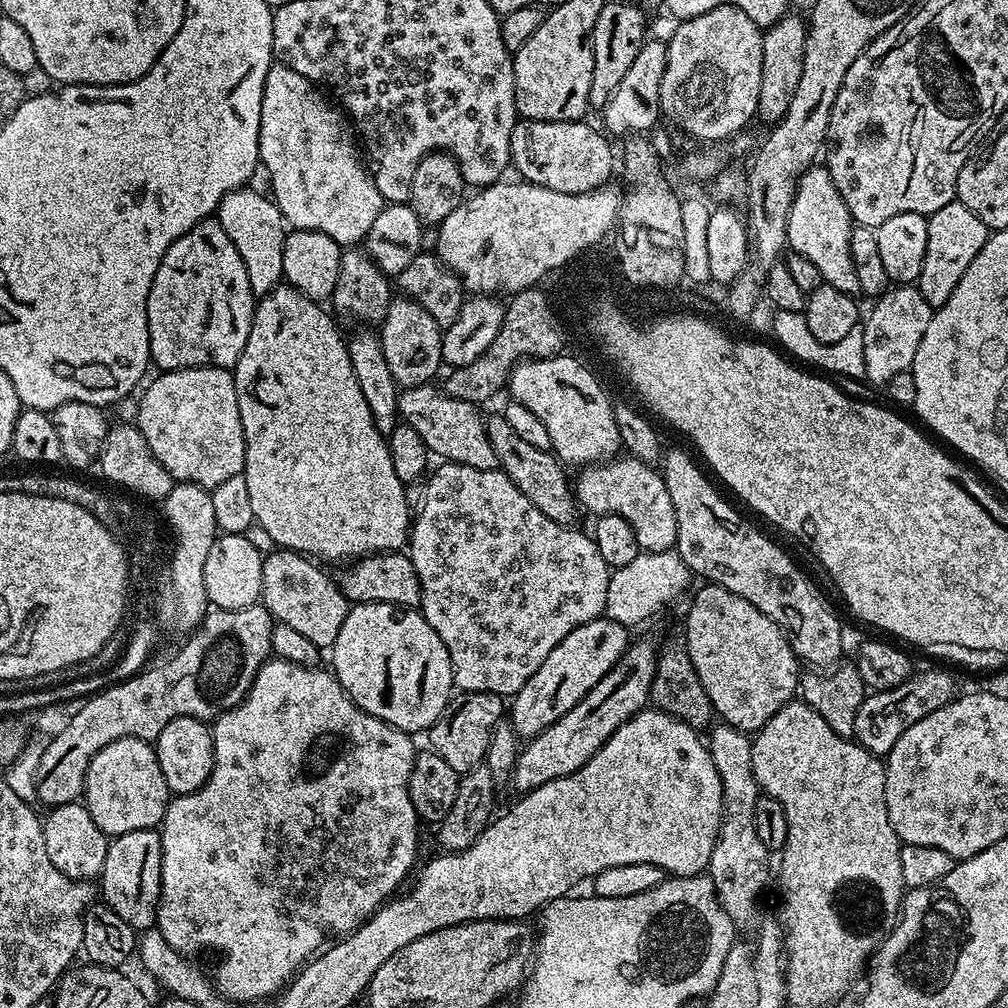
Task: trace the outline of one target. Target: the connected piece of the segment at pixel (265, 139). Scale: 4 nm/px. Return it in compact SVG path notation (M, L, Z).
M273 63L266 74L260 119L260 163L272 183L271 199L276 201L278 210L293 229L314 230L334 238L334 242L342 246L356 246L367 237L370 226L374 226L374 218L384 209L385 193L374 186L345 113L317 85L285 64Z

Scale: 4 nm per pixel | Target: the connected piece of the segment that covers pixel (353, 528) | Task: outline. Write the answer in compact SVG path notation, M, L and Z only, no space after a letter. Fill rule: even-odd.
M291 286L275 288L268 295L259 297L255 301L250 334L246 338L246 346L234 369L238 410L242 414L246 442L243 475L247 493L250 494L255 523L270 534L276 546L288 548L292 552L301 553L320 562L325 562L324 560L351 562L375 556L377 552L395 552L403 549L410 540L410 513L404 493L406 485L400 481L398 474L394 474L394 462L390 462L387 439L374 426L370 406L366 406L366 398L362 398L362 390L358 390L358 378L354 378L354 366L350 366L350 354L345 337L343 335L340 337L340 332L336 329L337 321L320 308L323 307L317 301L310 299L309 296L303 296L299 290Z

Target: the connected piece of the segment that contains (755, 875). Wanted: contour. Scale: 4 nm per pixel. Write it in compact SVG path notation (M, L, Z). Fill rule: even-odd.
M720 722L708 734L708 753L712 756L714 770L718 770L718 778L724 787L724 820L720 824L720 833L706 872L714 882L714 890L720 899L722 910L726 910L733 924L743 926L755 918L760 891L768 880L770 849L762 842L762 838L758 838L758 830L754 830L754 806L762 793L754 778L749 733L740 732Z

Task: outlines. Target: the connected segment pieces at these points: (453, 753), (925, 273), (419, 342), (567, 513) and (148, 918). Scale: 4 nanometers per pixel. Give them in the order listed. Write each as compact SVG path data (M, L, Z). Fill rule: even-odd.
M457 691L442 710L440 717L427 729L426 737L428 736L429 742L432 743L429 744L431 751L437 752L448 763L450 770L458 774L483 765L491 735L502 721L505 712L505 697L493 692Z
M957 199L951 200L946 206L942 206L942 210L928 217L926 258L922 262L918 287L922 298L926 298L933 310L941 308L946 298L954 294L954 286L958 286L962 274L966 274L970 262L978 258L978 250L986 246L989 235L990 229L984 225L982 218L978 218L974 210L970 210Z
M400 294L386 310L386 318L378 325L382 354L386 354L386 366L394 374L394 382L401 389L417 388L435 381L436 371L442 368L442 330L434 318L418 302Z
M503 414L492 417L489 415L486 427L490 446L494 446L499 471L506 473L514 482L514 486L518 486L518 490L522 490L522 494L526 494L526 498L530 498L530 502L534 502L534 506L538 506L538 510L546 514L546 518L565 526L571 525L576 516L578 501L570 483L570 476L564 473L565 465L557 460L551 451L538 450L530 446L530 442L522 442L522 438L518 438L518 434L510 430Z
M156 828L130 830L130 834L109 839L106 862L98 877L98 888L102 893L103 903L114 910L114 914L118 914L122 922L126 922L134 930L153 927L160 905L161 886L162 842Z

